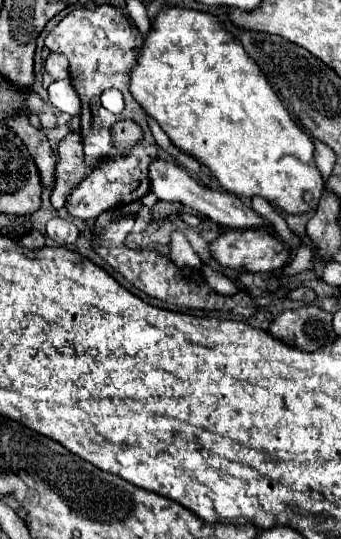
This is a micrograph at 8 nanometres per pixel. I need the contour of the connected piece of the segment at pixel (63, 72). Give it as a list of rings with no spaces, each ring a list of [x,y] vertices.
[[[50,55],[46,59],[46,71],[52,79],[66,79],[68,77],[68,59],[64,55]]]

